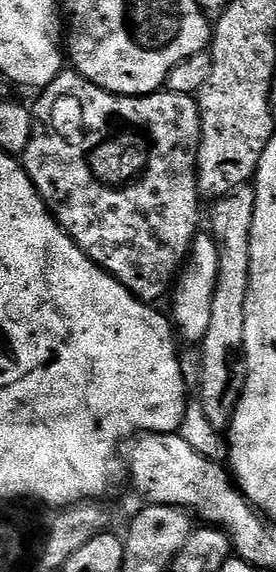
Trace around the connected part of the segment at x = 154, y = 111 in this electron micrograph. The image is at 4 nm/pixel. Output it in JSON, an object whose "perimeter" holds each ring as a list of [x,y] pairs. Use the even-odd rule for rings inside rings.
{"perimeter":[[[72,69],[62,70],[61,74],[57,76],[55,81],[51,81],[48,87],[44,88],[40,92],[41,95],[37,99],[37,104],[32,104],[31,110],[33,113],[33,136],[31,137],[31,141],[27,145],[27,149],[25,150],[25,154],[23,156],[23,166],[26,173],[29,174],[29,179],[35,185],[35,189],[38,193],[41,194],[41,199],[45,202],[45,206],[49,208],[50,211],[53,212],[53,217],[56,219],[57,224],[63,228],[63,230],[68,233],[72,237],[74,241],[79,245],[79,249],[83,249],[85,255],[94,259],[99,266],[101,266],[104,271],[108,271],[110,275],[114,275],[117,280],[119,280],[126,288],[131,292],[132,295],[136,295],[138,299],[141,299],[143,302],[148,303],[150,305],[156,304],[158,301],[156,299],[161,299],[170,294],[171,288],[175,283],[175,276],[180,272],[188,254],[189,248],[193,246],[193,240],[197,238],[199,234],[199,228],[197,228],[197,214],[201,211],[201,202],[203,202],[202,196],[199,194],[199,188],[197,186],[197,150],[199,149],[199,145],[201,144],[201,109],[197,105],[197,100],[192,95],[180,95],[179,93],[175,93],[174,91],[170,91],[168,89],[162,89],[160,91],[154,91],[152,95],[113,95],[109,91],[104,91],[99,85],[95,85],[89,79],[84,79],[82,75],[77,74],[76,71]],[[77,169],[89,169],[89,173],[91,173],[91,177],[95,179],[95,183],[101,187],[101,189],[107,189],[107,191],[117,191],[117,193],[121,193],[121,195],[125,195],[127,197],[127,221],[109,221],[109,219],[105,219],[105,217],[101,217],[103,213],[97,213],[99,217],[95,217],[95,211],[93,211],[93,217],[89,217],[89,213],[87,213],[87,207],[85,209],[79,209],[77,207],[77,193],[73,191],[71,193],[71,189],[75,189],[75,187],[79,187],[77,185]]]}

